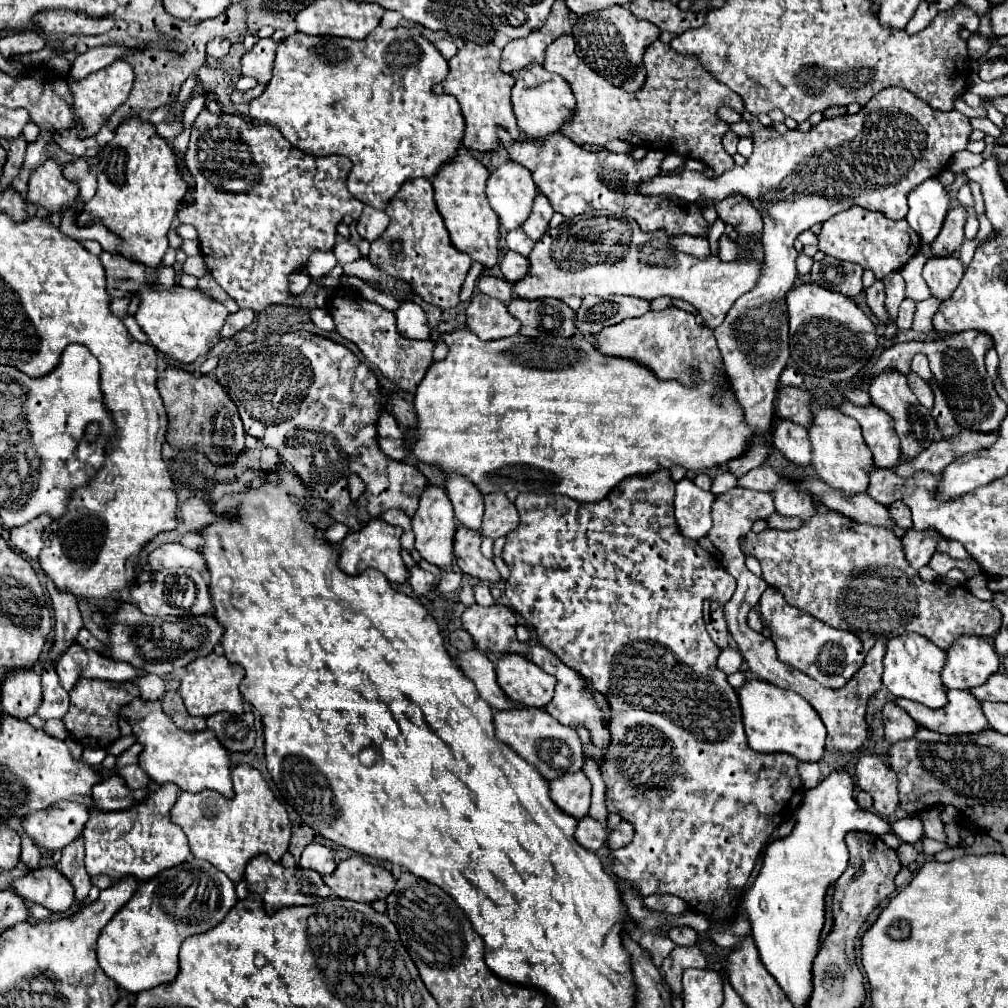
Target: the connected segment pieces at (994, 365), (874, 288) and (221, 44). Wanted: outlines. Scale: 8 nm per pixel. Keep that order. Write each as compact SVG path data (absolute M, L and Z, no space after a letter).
M994 348L990 349L987 352L987 363L985 363L985 367L987 367L987 373L989 373L989 377L991 377L991 379L993 379L994 382L997 379L998 365L999 365L998 354Z
M875 279L875 283L867 289L867 303L871 307L871 311L883 321L887 323L887 309L883 305L885 301L885 285L881 279Z
M217 37L207 43L207 55L213 59L223 59L229 53L229 49L231 49L231 41L227 41L223 37Z

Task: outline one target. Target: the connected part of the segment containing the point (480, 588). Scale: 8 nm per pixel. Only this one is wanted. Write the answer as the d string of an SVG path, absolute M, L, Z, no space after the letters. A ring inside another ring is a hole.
M483 583L475 585L475 601L479 605L487 605L487 607L491 607L495 603L495 599L493 599L493 595L489 591L489 585L483 585Z

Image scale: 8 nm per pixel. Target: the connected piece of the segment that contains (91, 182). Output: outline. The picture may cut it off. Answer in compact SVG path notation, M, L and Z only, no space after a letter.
M79 158L65 165L63 175L70 181L79 183L79 187L81 187L79 197L81 197L83 203L91 201L91 197L95 195L95 191L97 191L98 187L97 172L90 168L85 159Z

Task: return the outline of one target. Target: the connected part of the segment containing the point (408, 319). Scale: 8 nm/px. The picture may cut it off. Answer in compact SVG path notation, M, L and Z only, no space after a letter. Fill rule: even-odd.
M401 301L399 309L395 311L395 317L397 317L399 333L405 335L407 339L429 339L431 337L431 329L427 325L423 309L415 305L413 301Z

